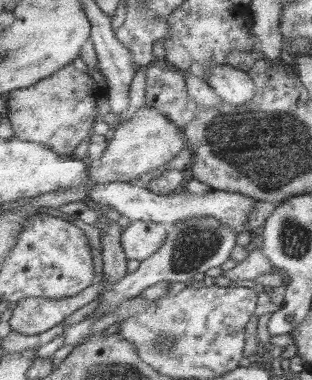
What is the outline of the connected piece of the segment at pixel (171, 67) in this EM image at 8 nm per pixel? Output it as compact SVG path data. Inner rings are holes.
M153 59L146 68L147 105L160 110L178 126L194 121L196 110L188 94L186 76L173 62Z

